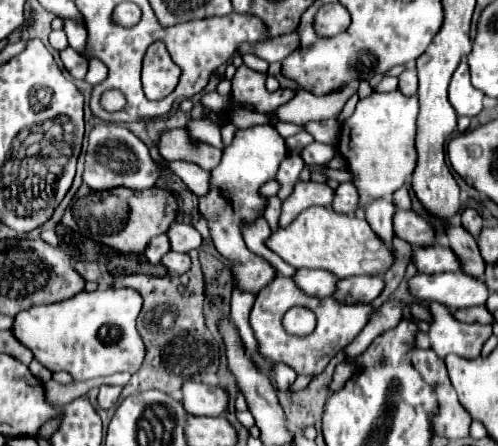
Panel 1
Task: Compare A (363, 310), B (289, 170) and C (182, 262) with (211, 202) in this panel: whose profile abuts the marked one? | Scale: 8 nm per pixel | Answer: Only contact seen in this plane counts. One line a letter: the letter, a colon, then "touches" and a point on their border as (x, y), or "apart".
A: touches (266, 284)
B: touches (279, 165)
C: apart

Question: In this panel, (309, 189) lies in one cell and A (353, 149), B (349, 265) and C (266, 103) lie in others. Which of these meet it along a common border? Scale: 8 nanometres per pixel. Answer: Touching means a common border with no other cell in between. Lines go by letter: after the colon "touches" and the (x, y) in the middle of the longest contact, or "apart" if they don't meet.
A: apart
B: touches (302, 211)
C: apart

